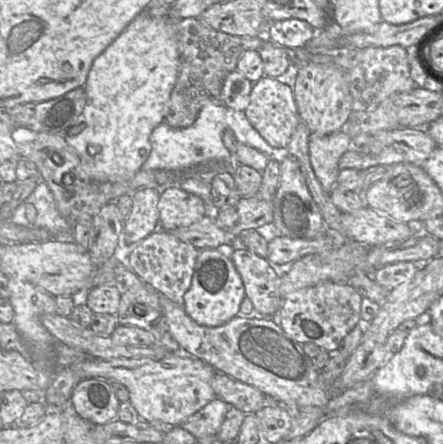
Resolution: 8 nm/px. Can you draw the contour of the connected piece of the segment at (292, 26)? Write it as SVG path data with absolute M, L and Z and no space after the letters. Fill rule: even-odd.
M287 19L275 21L269 30L269 39L283 47L303 47L317 33L315 28L303 20Z

